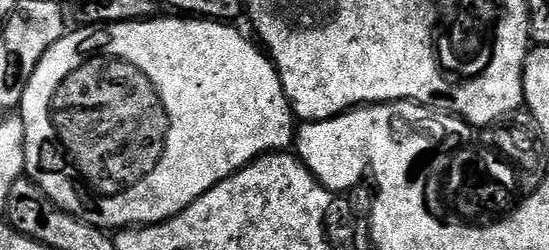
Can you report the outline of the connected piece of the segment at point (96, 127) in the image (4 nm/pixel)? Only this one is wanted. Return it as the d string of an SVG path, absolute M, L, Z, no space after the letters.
M156 16L154 18L143 18L139 22L105 22L102 26L85 26L64 33L63 38L57 40L57 44L50 46L41 56L41 60L37 64L33 76L27 81L27 87L23 93L21 117L23 120L23 127L25 128L26 177L30 178L31 181L36 182L38 186L40 186L40 188L42 188L43 191L45 191L65 212L69 212L73 216L77 216L81 220L85 220L94 226L100 226L102 230L108 232L118 232L124 228L138 228L141 226L152 226L158 222L167 222L173 216L177 216L181 213L185 208L189 208L189 204L193 204L198 198L205 196L205 192L212 190L212 188L214 188L221 180L225 180L231 174L237 173L241 167L249 165L250 162L254 162L255 159L261 157L262 154L286 151L295 140L295 132L297 129L296 111L292 110L291 100L285 96L283 85L279 79L279 72L276 70L274 62L271 61L270 57L268 57L254 41L251 43L241 31L234 30L234 25L226 22L220 22L209 18L200 18L198 16L171 17L175 18L162 18L162 16Z

